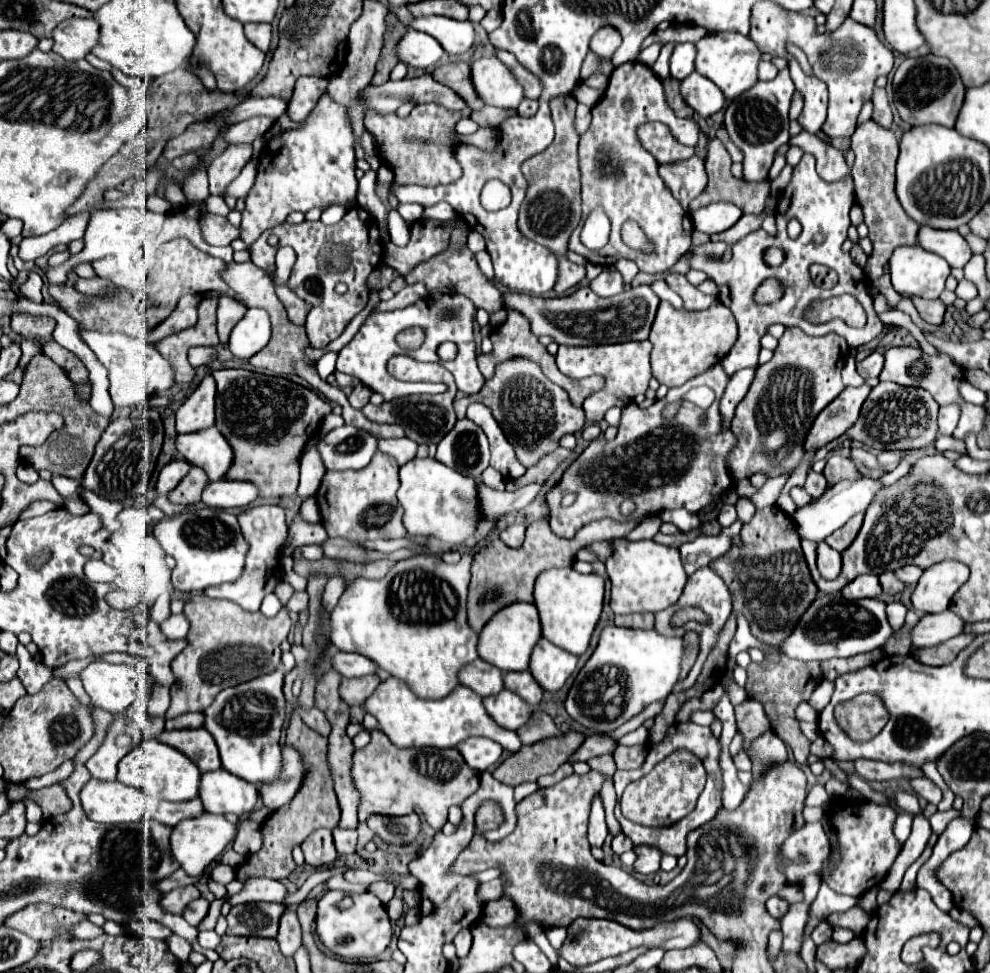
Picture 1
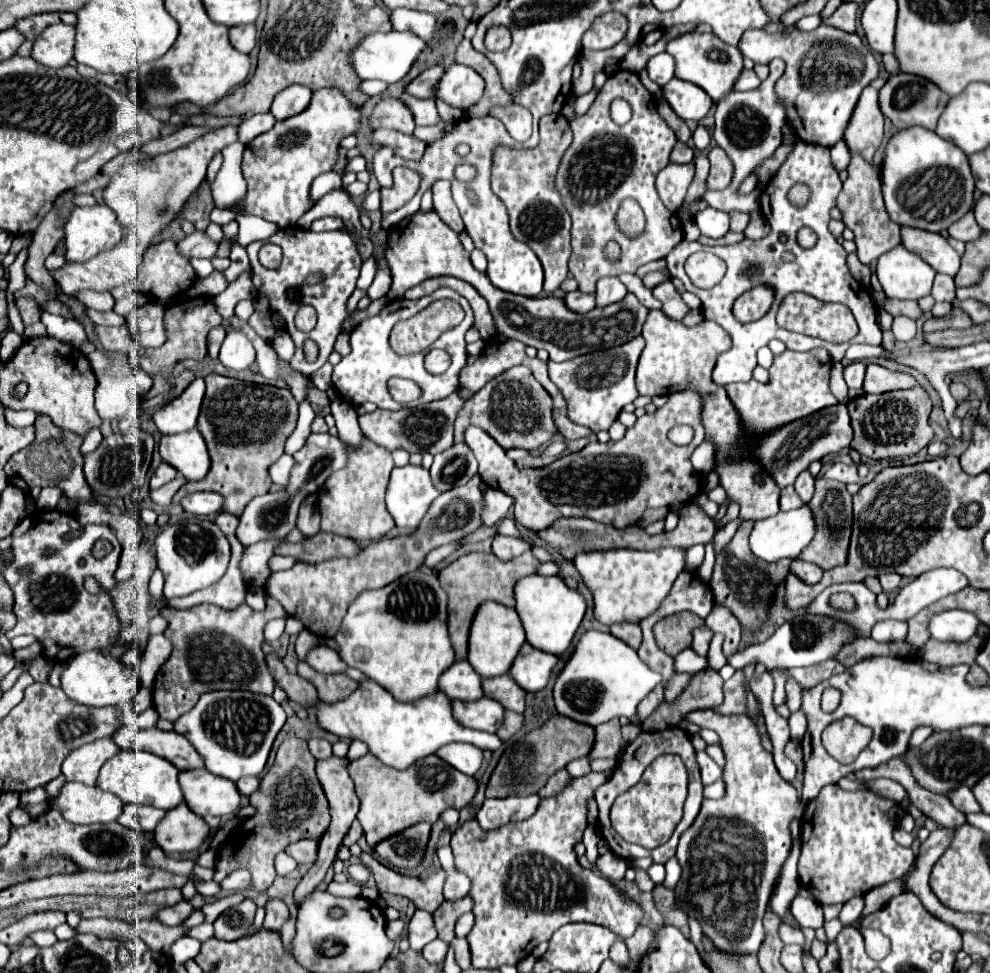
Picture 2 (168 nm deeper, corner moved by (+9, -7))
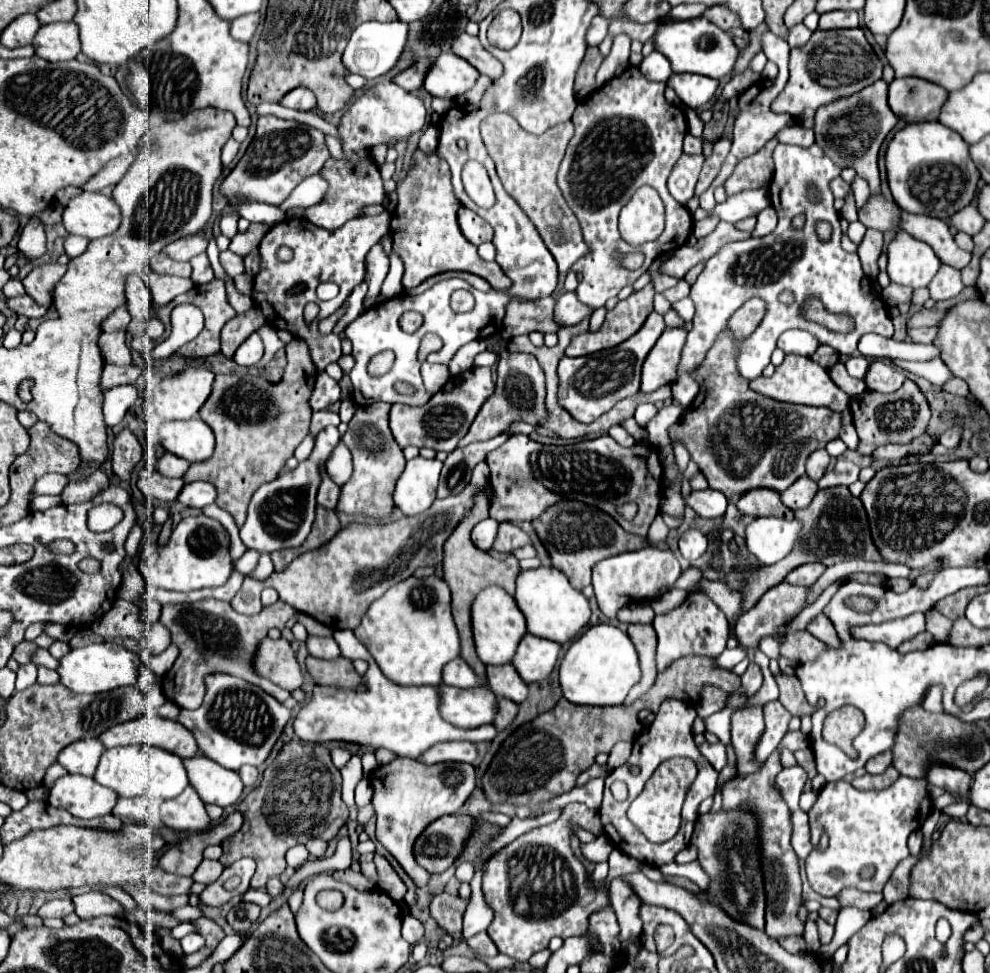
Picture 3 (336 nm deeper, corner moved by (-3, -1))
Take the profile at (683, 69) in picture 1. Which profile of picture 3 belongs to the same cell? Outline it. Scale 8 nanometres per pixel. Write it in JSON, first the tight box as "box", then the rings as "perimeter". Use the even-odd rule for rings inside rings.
{"box":[639,50,673,82],"perimeter":[[[657,50],[643,58],[643,62],[639,64],[639,70],[643,70],[643,74],[647,74],[647,78],[651,78],[655,82],[667,82],[669,76],[673,74],[671,62],[667,60],[667,56],[663,56]]]}

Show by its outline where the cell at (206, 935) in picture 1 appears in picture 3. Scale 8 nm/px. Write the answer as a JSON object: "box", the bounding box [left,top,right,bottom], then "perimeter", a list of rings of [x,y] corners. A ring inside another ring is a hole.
{"box":[181,934,205,954],"perimeter":[[[187,934],[181,940],[181,946],[183,946],[185,954],[193,954],[193,952],[197,952],[197,950],[201,950],[205,946],[205,938],[199,936],[199,934]]]}

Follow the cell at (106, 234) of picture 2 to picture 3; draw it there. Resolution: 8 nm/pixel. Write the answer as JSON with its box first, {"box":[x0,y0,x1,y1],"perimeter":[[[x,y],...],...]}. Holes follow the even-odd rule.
{"box":[63,192,121,240],"perimeter":[[[81,192],[67,204],[63,226],[69,234],[89,240],[111,236],[121,226],[121,210],[111,198],[99,192]]]}

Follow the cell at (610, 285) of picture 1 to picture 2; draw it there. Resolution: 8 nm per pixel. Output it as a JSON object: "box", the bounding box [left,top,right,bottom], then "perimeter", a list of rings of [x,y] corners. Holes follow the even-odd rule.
{"box":[563,290,595,314],"perimeter":[[[575,290],[575,292],[567,292],[563,300],[571,312],[579,312],[579,314],[585,314],[595,308],[595,294],[583,294]]]}

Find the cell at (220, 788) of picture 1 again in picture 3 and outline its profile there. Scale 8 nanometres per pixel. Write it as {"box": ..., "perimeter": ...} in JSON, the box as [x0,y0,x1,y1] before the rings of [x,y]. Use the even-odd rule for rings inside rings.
{"box":[185,754,243,808],"perimeter":[[[205,754],[185,760],[191,786],[197,790],[205,804],[217,804],[221,808],[235,806],[243,794],[243,782],[237,772],[231,772]]]}

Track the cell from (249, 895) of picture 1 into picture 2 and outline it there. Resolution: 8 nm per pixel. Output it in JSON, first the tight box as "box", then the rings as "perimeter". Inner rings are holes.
{"box":[219,870,251,894],"perimeter":[[[237,870],[237,872],[231,872],[219,886],[221,886],[223,894],[229,894],[229,892],[245,892],[245,890],[249,890],[249,884],[251,884],[249,872]]]}

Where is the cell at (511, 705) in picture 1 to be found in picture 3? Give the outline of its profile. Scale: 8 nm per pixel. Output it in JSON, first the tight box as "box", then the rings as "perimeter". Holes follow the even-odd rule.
{"box":[439,684,497,728],"perimeter":[[[447,684],[439,686],[443,696],[441,714],[447,722],[463,728],[477,728],[491,724],[497,714],[497,696],[489,688],[459,690]]]}

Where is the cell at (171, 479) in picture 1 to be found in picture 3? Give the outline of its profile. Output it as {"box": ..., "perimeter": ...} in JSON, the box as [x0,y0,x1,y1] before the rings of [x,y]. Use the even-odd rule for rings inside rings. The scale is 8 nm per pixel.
{"box":[157,454,189,478],"perimeter":[[[165,454],[157,462],[157,470],[169,478],[183,478],[187,468],[189,468],[189,462],[183,462],[183,458],[179,458],[175,454]]]}

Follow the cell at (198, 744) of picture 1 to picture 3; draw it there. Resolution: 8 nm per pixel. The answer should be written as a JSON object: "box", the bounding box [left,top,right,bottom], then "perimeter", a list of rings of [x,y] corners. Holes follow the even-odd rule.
{"box":[99,712,199,758],"perimeter":[[[147,712],[131,722],[119,724],[107,734],[101,734],[99,740],[107,746],[147,745],[163,748],[181,758],[193,758],[199,754],[199,746],[191,730],[183,728],[183,724],[175,720],[167,720],[157,716],[155,712]]]}

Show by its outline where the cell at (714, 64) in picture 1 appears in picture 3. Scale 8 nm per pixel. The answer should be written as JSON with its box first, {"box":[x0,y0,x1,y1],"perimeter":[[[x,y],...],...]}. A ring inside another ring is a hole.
{"box":[653,16,739,80],"perimeter":[[[703,16],[683,22],[663,22],[659,24],[659,30],[653,36],[653,40],[655,50],[667,54],[675,72],[693,72],[721,80],[733,72],[735,62],[739,58],[739,48],[735,46],[733,38]]]}

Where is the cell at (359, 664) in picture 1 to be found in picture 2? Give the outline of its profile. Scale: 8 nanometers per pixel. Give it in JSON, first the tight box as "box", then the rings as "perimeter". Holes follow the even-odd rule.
{"box":[305,646,347,674],"perimeter":[[[327,646],[311,648],[305,660],[311,668],[315,668],[317,672],[325,672],[325,674],[345,672],[345,668],[347,668],[347,664],[341,660],[341,656],[335,650],[327,648]]]}

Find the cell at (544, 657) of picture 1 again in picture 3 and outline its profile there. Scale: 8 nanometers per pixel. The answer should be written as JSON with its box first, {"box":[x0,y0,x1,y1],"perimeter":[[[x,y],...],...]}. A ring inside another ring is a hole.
{"box":[511,634,561,682],"perimeter":[[[525,634],[511,664],[515,664],[523,682],[539,682],[553,672],[559,658],[559,650],[561,646],[557,642]]]}

